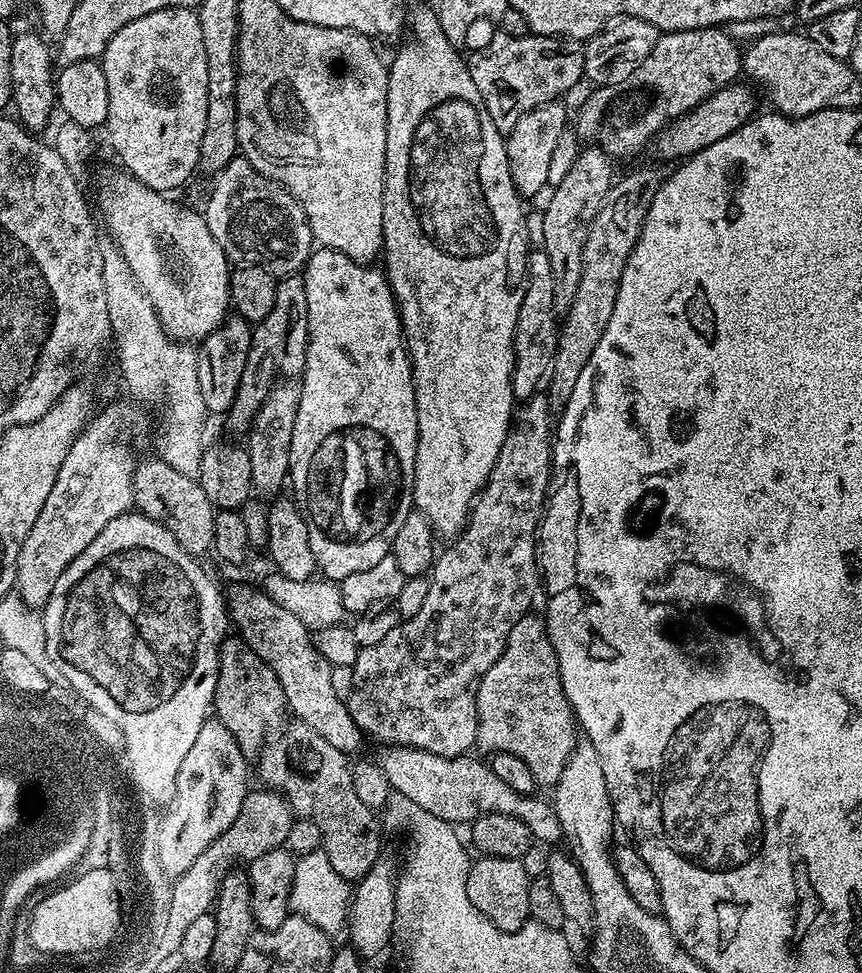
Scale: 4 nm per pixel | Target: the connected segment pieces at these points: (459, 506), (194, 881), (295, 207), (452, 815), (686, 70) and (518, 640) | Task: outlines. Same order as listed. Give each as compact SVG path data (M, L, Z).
M435 7L411 9L410 12L410 32L412 28L412 37L401 46L393 58L392 64L387 65L388 69L388 101L386 102L386 166L384 167L384 193L382 194L382 271L388 277L388 285L392 287L392 293L396 296L396 309L400 312L400 325L404 328L404 343L408 350L408 357L412 359L412 377L414 378L414 398L416 399L416 409L418 410L418 450L416 451L416 469L414 470L414 501L415 511L426 514L428 521L432 523L432 531L437 537L455 538L464 531L464 525L468 523L468 514L472 510L476 497L484 488L484 483L490 478L490 470L494 470L494 462L498 462L498 454L502 450L502 442L506 442L508 427L512 425L514 415L514 397L512 395L512 367L514 366L514 334L518 326L518 310L522 306L522 294L524 293L524 282L528 274L528 224L524 221L524 208L522 197L517 192L510 166L508 165L508 149L506 147L505 137L494 126L494 118L490 118L490 110L486 110L486 102L482 102L482 94L478 94L478 86L470 78L470 70L465 57L454 46L450 46L450 38L442 34L442 22L438 22L438 14Z
M265 788L249 791L248 796L243 800L239 816L234 820L230 829L216 838L172 886L168 913L171 931L179 935L186 934L187 927L199 915L213 907L220 884L235 867L233 865L235 860L242 859L243 862L250 862L259 855L266 854L267 850L283 847L287 843L293 819L292 808L279 793Z
M240 154L216 173L211 184L212 193L202 215L229 261L257 264L277 278L303 269L314 248L312 231L302 206L285 188L263 176Z
M388 746L378 757L378 763L389 780L391 791L397 796L410 798L414 806L422 806L426 814L434 814L434 818L453 825L471 823L484 813L504 813L511 817L524 816L524 804L512 796L510 786L505 785L497 777L491 765L480 762L475 756L446 756L430 754L430 750L421 748L398 748Z
M695 28L681 32L666 32L659 42L642 58L634 74L626 77L626 82L606 84L597 87L584 100L580 113L574 116L574 131L585 145L596 145L611 158L617 156L636 156L644 147L651 145L667 124L697 108L710 94L719 88L733 83L742 72L742 48L733 40L727 30L714 28Z
M530 610L522 618L518 618L518 623L514 625L514 630L510 630L510 638L506 638L506 646L502 650L498 662L494 662L494 666L490 666L490 670L486 670L486 674L478 686L478 694L476 695L476 744L479 747L488 748L487 751L489 753L505 752L506 754L518 754L518 758L522 758L522 762L526 762L526 766L530 766L537 785L544 786L544 784L548 784L548 786L555 786L558 778L562 778L562 770L566 766L566 762L570 758L572 751L576 748L577 743L578 725L576 715L572 713L570 702L562 690L562 678L558 670L558 658L554 654L554 646L548 637L548 621L543 615L535 616L535 611Z

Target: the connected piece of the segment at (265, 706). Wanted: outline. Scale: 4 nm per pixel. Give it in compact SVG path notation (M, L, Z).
M239 638L225 639L224 643L220 645L220 669L216 683L214 716L215 719L222 722L222 726L226 726L226 730L230 730L230 734L234 734L238 746L248 758L255 757L259 753L269 739L268 731L276 727L279 729L281 727L280 719L286 716L282 686L278 682L274 670L270 670L270 666L266 666L266 662L262 662L262 658L258 658L258 654L254 654L248 649L244 641Z

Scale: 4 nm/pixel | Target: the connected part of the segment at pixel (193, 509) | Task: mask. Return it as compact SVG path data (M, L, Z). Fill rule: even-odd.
M153 458L149 464L137 463L136 477L132 479L135 507L144 516L149 516L154 522L166 526L174 538L186 550L197 558L204 558L207 552L213 551L214 518L217 509L212 507L210 498L206 498L206 490L202 490L199 479L178 474L174 466L164 460Z

